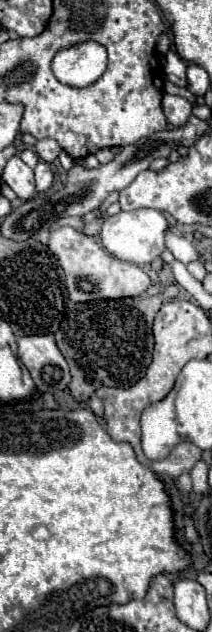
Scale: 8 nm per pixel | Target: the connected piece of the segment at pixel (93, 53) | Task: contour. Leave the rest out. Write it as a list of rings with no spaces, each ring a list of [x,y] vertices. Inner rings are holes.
[[[87,41],[59,51],[51,67],[61,83],[69,87],[85,89],[105,73],[107,51],[99,43]]]

